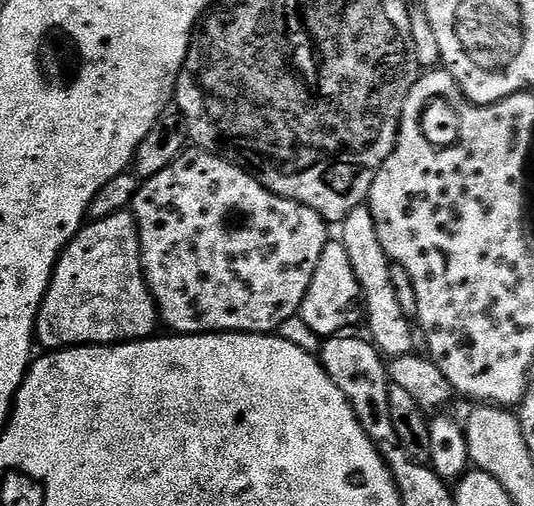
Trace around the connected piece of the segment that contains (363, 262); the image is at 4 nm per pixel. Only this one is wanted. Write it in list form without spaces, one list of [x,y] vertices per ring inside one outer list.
[[[367,207],[351,211],[351,215],[347,215],[347,219],[340,222],[339,229],[341,229],[339,240],[351,259],[355,279],[359,279],[367,326],[369,325],[368,336],[377,346],[378,353],[392,359],[414,352],[412,333],[415,325],[410,314],[408,317],[404,307],[401,306],[401,297],[397,294],[396,283],[393,282],[395,269],[389,256],[383,251],[383,243],[379,243],[379,231],[375,231],[375,219],[371,211]]]

